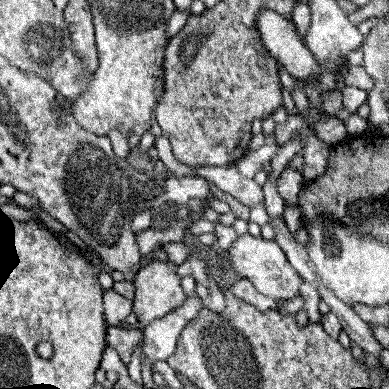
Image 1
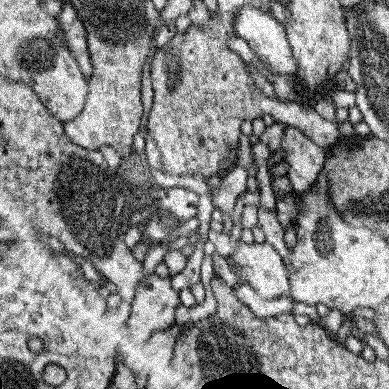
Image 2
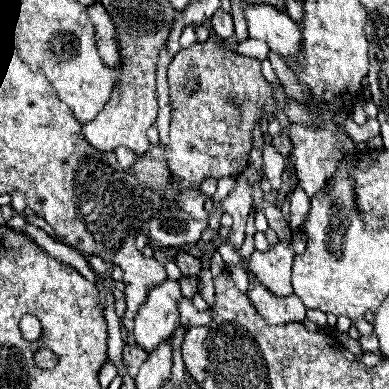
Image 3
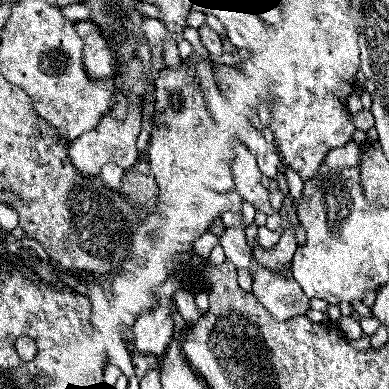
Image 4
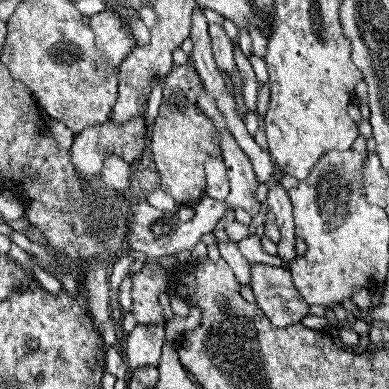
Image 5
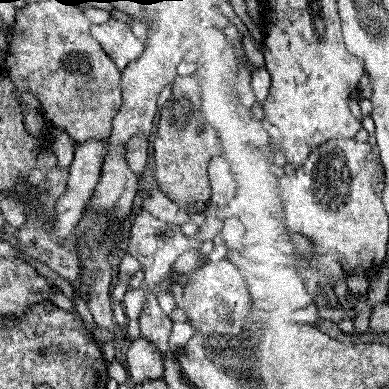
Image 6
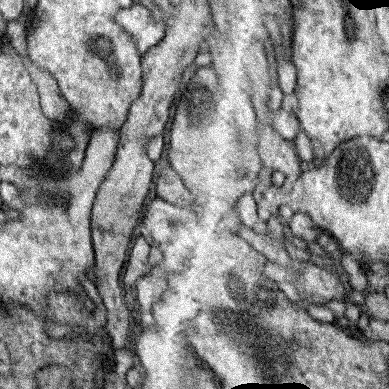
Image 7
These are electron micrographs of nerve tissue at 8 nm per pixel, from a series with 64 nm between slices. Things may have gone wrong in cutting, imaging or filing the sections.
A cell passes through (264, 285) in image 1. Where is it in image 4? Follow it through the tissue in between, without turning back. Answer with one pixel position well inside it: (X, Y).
(280, 258)

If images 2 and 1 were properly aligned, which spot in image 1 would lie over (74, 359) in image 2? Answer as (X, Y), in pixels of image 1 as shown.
(64, 336)

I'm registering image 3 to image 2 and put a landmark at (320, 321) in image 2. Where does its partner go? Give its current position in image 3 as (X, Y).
(327, 328)

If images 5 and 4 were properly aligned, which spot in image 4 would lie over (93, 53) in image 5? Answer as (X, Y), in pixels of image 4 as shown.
(89, 60)

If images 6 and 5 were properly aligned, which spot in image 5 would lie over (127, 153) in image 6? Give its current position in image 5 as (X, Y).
(124, 144)

